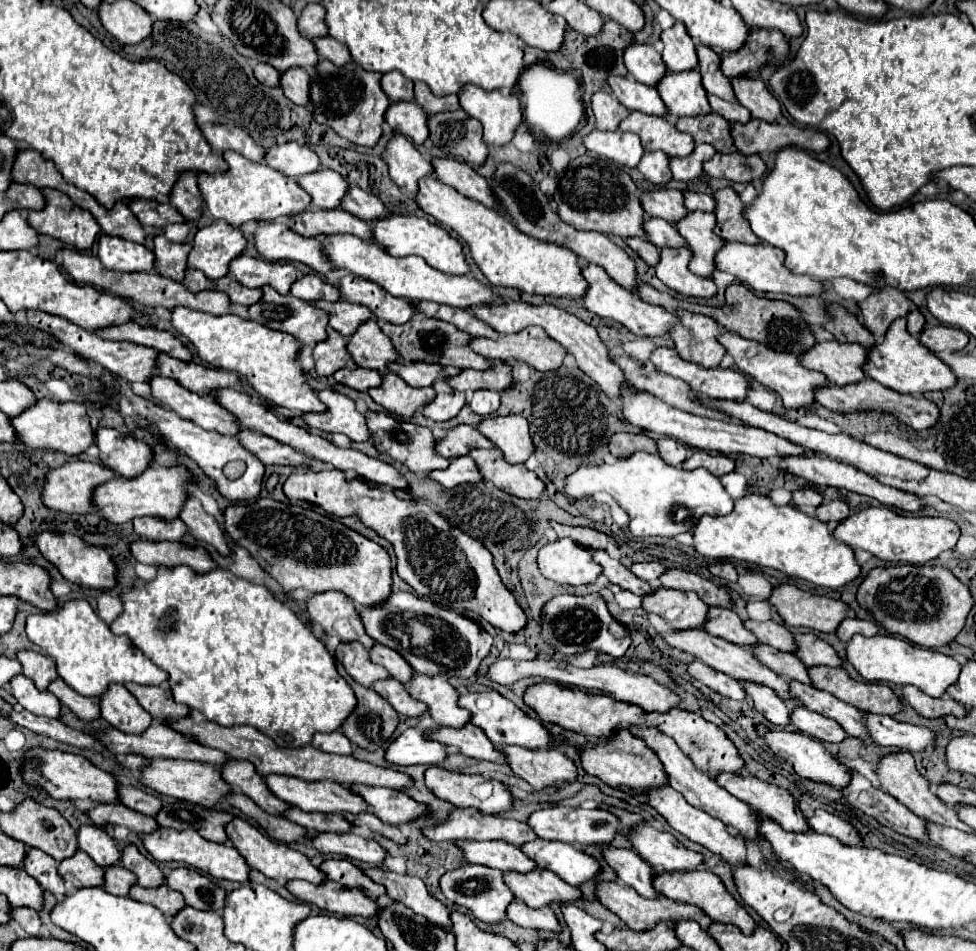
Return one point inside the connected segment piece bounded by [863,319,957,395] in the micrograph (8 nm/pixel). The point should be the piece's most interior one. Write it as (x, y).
(900, 362)

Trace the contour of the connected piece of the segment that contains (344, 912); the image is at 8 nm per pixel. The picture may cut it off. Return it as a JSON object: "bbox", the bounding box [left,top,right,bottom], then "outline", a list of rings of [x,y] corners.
{"bbox":[285,879,379,917],"outline":[[[295,879],[287,881],[285,887],[299,901],[317,905],[319,909],[341,917],[371,917],[379,913],[379,905],[365,893],[361,893],[359,889],[341,887],[329,879],[325,879],[321,885]]]}

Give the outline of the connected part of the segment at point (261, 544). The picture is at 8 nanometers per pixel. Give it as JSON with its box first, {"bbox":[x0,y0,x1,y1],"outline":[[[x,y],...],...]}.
{"bbox":[225,499,391,605],"outline":[[[257,499],[253,503],[235,503],[229,505],[225,511],[225,531],[229,537],[245,547],[257,563],[267,571],[281,587],[291,593],[295,589],[305,589],[307,593],[321,593],[321,591],[341,591],[349,599],[357,601],[359,605],[377,605],[391,595],[391,559],[387,551],[373,543],[371,539],[359,535],[357,531],[325,517],[315,511],[299,509],[293,505],[279,503],[275,499]]]}

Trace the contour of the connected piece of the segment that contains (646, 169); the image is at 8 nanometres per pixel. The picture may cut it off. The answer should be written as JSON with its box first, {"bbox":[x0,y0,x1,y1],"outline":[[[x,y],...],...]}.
{"bbox":[639,151,671,185],"outline":[[[645,151],[639,161],[639,171],[655,185],[665,185],[671,181],[669,175],[669,157],[661,151]]]}

